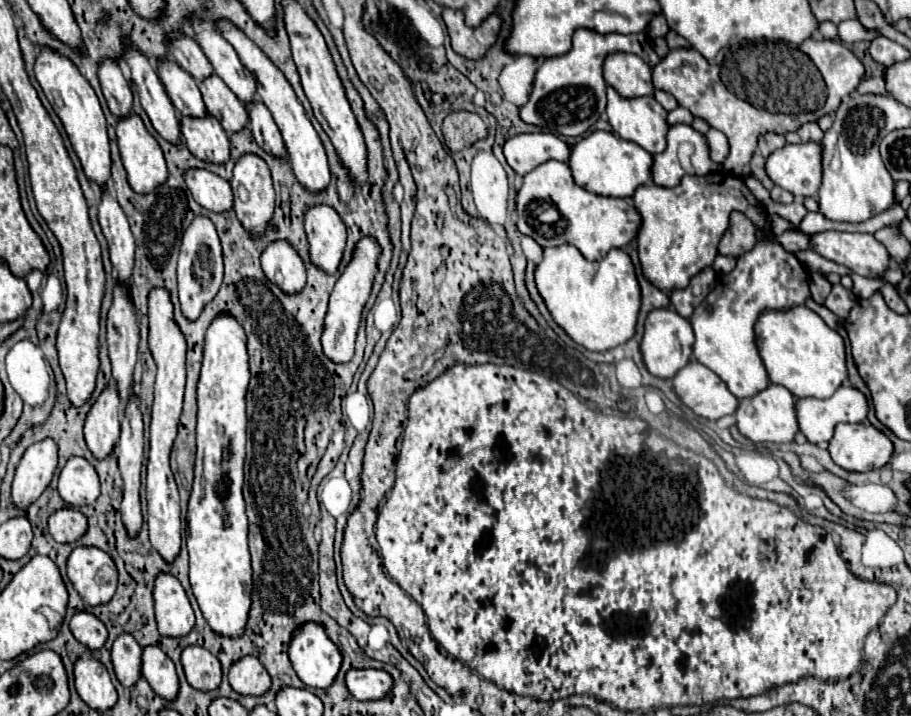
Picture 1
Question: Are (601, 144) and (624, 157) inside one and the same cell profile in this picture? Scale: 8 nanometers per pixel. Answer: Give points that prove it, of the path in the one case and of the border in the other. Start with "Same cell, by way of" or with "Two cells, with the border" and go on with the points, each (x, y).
Same cell, by way of (615, 155)

